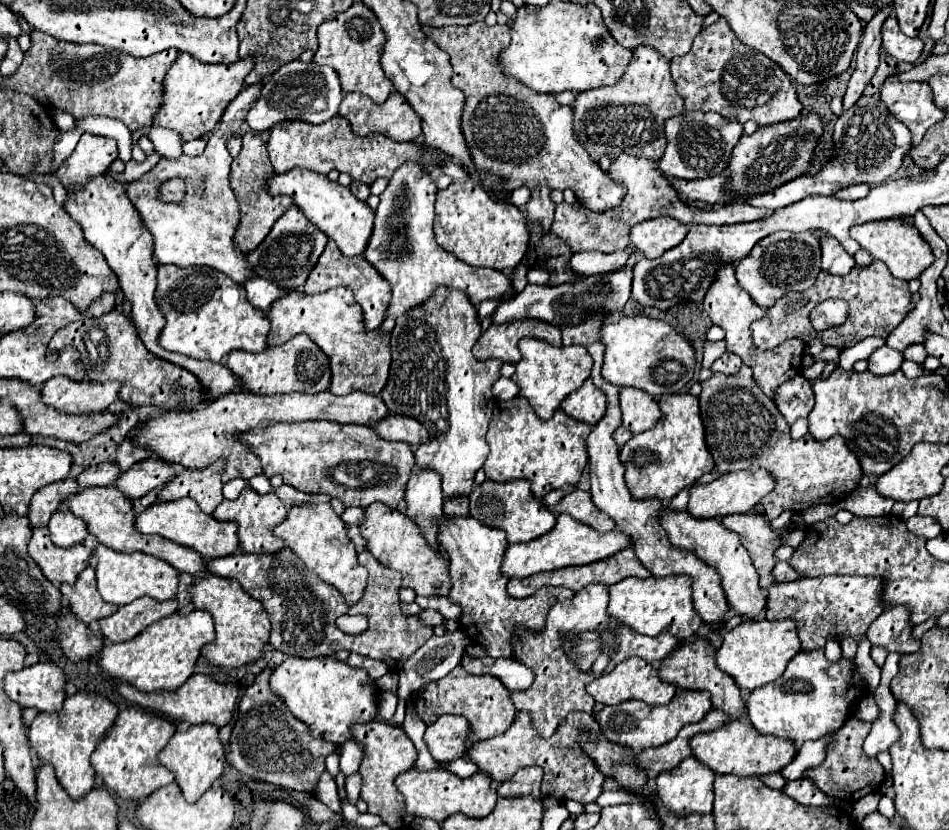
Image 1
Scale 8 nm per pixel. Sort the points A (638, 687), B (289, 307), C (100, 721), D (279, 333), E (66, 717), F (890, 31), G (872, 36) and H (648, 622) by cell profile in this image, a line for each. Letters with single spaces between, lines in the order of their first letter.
A
B D
C E
F
G
H

